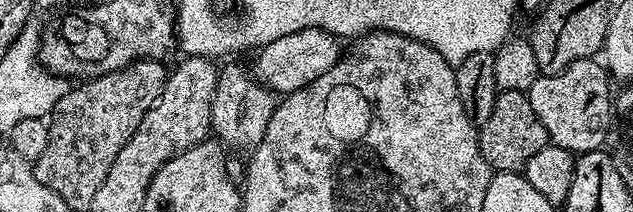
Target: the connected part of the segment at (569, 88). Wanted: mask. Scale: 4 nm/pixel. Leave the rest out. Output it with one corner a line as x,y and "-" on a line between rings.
586,57
569,63
569,67
557,71
557,75
540,75
525,92
529,103
533,103
533,112
537,119
541,119
541,127
545,127
548,142
578,155
594,153
606,146
603,144
606,143
607,132
611,129
611,105
613,109
613,89
611,93
610,84
612,82
607,69
598,60

